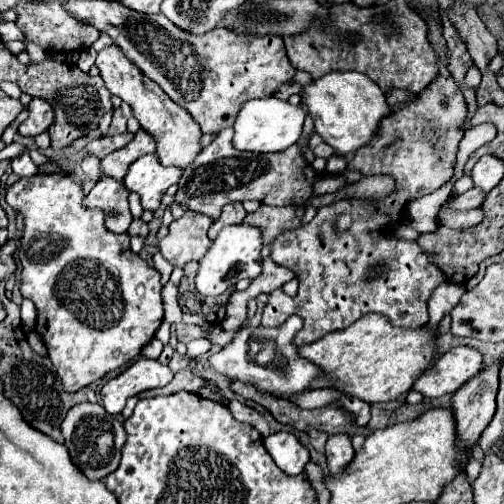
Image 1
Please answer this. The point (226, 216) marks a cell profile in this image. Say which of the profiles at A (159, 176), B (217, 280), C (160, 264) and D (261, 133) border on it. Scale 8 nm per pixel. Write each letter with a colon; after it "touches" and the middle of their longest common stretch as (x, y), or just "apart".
A: apart
B: touches (225, 227)
C: apart
D: apart

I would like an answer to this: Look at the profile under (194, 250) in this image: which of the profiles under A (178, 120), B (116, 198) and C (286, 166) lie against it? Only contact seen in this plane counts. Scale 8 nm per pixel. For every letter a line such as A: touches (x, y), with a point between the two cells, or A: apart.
A: apart
B: apart
C: touches (200, 213)

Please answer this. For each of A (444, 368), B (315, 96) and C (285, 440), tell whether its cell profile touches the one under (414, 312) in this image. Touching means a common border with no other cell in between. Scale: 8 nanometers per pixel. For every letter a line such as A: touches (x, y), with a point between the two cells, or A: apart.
A: apart
B: touches (374, 134)
C: apart

